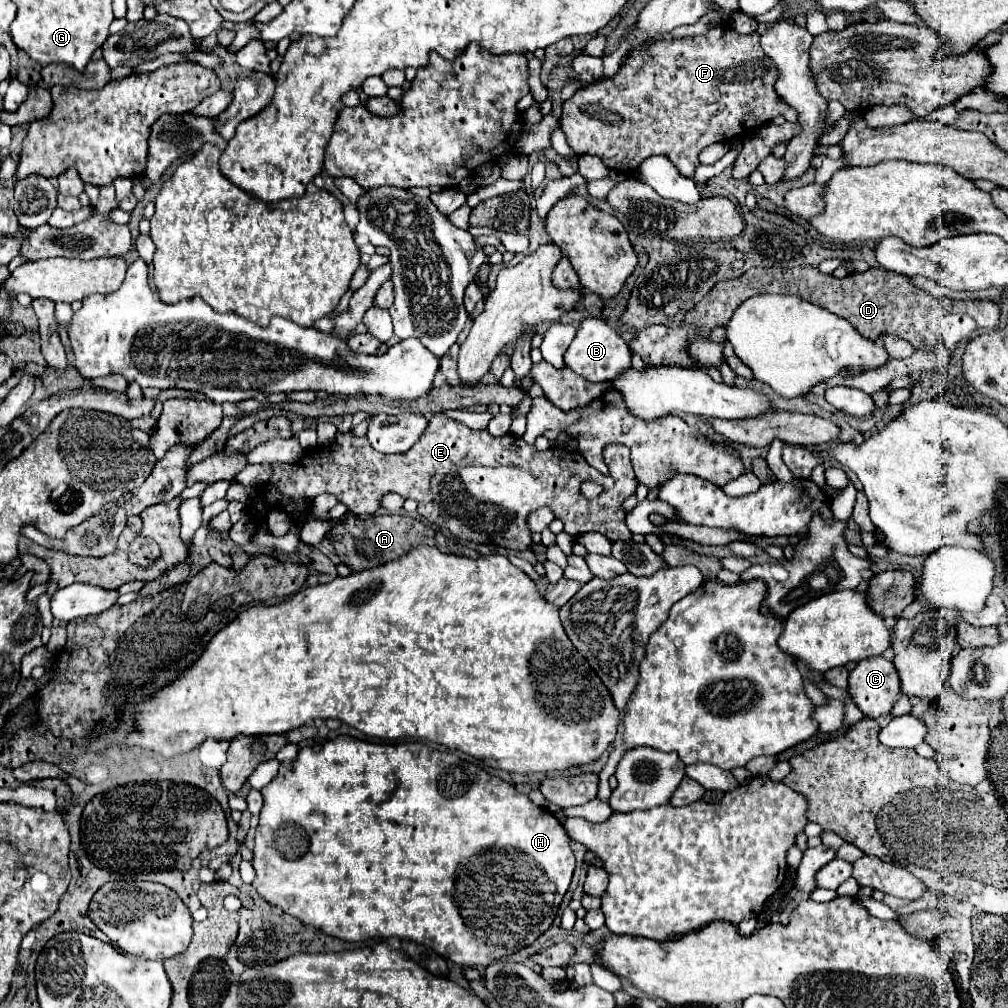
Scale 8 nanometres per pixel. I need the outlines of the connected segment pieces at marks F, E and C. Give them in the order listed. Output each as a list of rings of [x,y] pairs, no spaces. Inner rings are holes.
[[[730,20],[728,22],[722,22],[718,28],[710,28],[706,34],[700,34],[700,36],[688,36],[688,38],[674,38],[674,40],[656,40],[656,42],[650,42],[646,46],[640,46],[634,54],[630,52],[622,64],[620,64],[620,70],[614,74],[614,76],[602,76],[598,78],[596,82],[592,82],[590,86],[586,88],[580,88],[570,100],[564,102],[564,108],[562,108],[562,120],[560,120],[560,128],[562,132],[566,134],[566,142],[568,146],[578,154],[578,156],[584,156],[584,154],[590,154],[590,156],[598,156],[610,170],[616,170],[620,174],[632,174],[640,168],[640,164],[650,158],[650,156],[666,156],[670,158],[670,162],[684,174],[684,176],[692,176],[696,166],[700,164],[698,162],[698,154],[700,150],[704,150],[706,146],[714,144],[714,142],[732,142],[736,138],[742,138],[746,136],[750,130],[756,130],[756,128],[762,128],[766,126],[768,122],[772,122],[776,116],[784,116],[788,122],[796,122],[796,110],[792,106],[788,106],[776,92],[774,84],[778,80],[778,74],[776,74],[776,64],[762,52],[760,48],[760,34],[758,32],[752,32],[752,34],[740,34],[736,32],[732,26],[730,26]]]
[[[434,414],[432,420],[430,420],[430,424],[428,424],[428,428],[422,432],[420,440],[418,440],[418,442],[412,446],[412,450],[408,450],[408,452],[402,452],[402,454],[380,454],[380,452],[372,450],[372,446],[370,446],[370,442],[368,442],[366,438],[356,438],[356,436],[352,436],[352,434],[348,432],[348,434],[336,434],[336,442],[334,442],[334,444],[324,446],[324,448],[320,448],[316,452],[305,453],[299,462],[304,462],[304,464],[274,464],[274,472],[272,472],[270,484],[274,484],[274,486],[282,492],[282,498],[280,498],[280,502],[278,502],[278,508],[284,508],[284,506],[290,504],[290,502],[292,502],[292,504],[296,504],[296,502],[310,502],[310,500],[314,500],[318,494],[330,492],[330,494],[334,494],[334,496],[338,498],[338,502],[346,504],[350,512],[354,512],[354,514],[358,514],[358,516],[364,516],[364,514],[374,514],[374,512],[380,508],[380,498],[382,498],[384,494],[396,492],[396,494],[400,494],[402,498],[412,498],[412,500],[416,500],[416,502],[418,502],[418,514],[420,514],[420,516],[424,516],[428,522],[432,522],[432,524],[436,524],[436,526],[440,526],[440,528],[448,528],[454,536],[464,538],[464,540],[472,540],[472,542],[480,542],[480,544],[496,544],[496,546],[504,546],[504,548],[510,548],[510,550],[526,550],[526,548],[530,546],[530,530],[528,530],[528,526],[526,526],[526,518],[528,518],[530,512],[534,512],[534,510],[538,510],[538,508],[544,508],[544,506],[550,508],[550,510],[554,512],[554,516],[564,522],[564,532],[570,534],[570,536],[580,536],[580,534],[584,534],[584,532],[594,530],[594,532],[604,534],[610,542],[616,542],[616,540],[630,540],[630,538],[632,538],[632,532],[630,532],[630,530],[626,528],[626,524],[624,524],[626,512],[624,512],[622,502],[624,502],[626,496],[630,496],[630,494],[636,492],[638,480],[636,480],[636,476],[634,476],[634,470],[632,470],[632,464],[630,464],[630,450],[628,450],[626,446],[622,446],[622,480],[612,480],[612,482],[608,482],[608,480],[606,480],[608,476],[602,476],[598,470],[592,470],[592,468],[584,462],[584,458],[580,458],[580,452],[578,452],[578,450],[570,450],[570,448],[548,448],[548,450],[540,452],[540,450],[536,450],[534,446],[526,444],[520,436],[506,434],[506,436],[502,436],[502,438],[494,438],[494,436],[488,434],[488,430],[470,430],[466,424],[462,424],[462,422],[458,422],[458,420],[452,420],[452,418],[444,416],[444,414]],[[582,482],[596,482],[596,484],[602,484],[602,486],[606,484],[606,486],[604,486],[604,496],[606,496],[606,500],[588,500],[588,498],[580,492],[580,484],[582,484]]]
[[[884,656],[864,658],[848,674],[848,692],[864,716],[890,716],[890,710],[900,696],[896,668]]]

